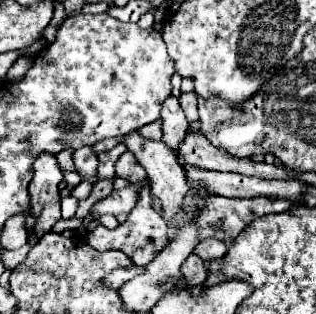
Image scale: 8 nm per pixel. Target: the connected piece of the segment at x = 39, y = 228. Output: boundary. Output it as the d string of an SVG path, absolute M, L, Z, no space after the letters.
M42 155L34 163L34 179L30 181L30 215L36 219L34 235L42 239L60 219L58 183L64 179L54 155Z

